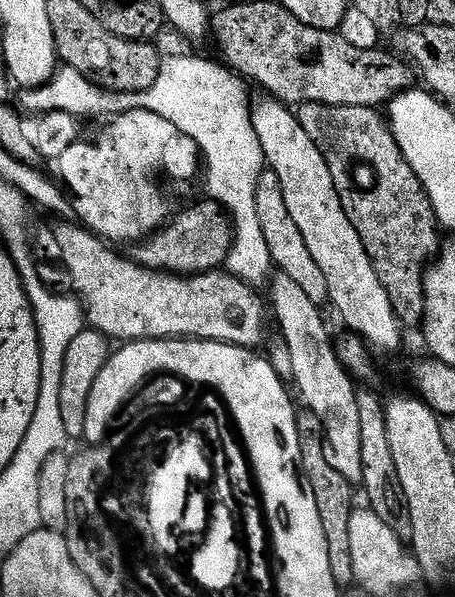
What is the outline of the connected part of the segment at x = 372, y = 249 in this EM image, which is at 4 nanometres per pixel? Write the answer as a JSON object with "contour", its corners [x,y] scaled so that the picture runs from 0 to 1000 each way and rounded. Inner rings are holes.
{"contour":[[[664,171],[648,179],[646,189],[655,208],[673,214],[673,228],[690,235],[690,248],[699,248],[716,268],[725,281],[725,302],[734,302],[734,315],[752,342],[752,355],[760,355],[760,369],[778,375],[778,389],[787,389],[787,402],[796,402],[796,415],[804,415],[804,429],[813,429],[813,442],[822,442],[822,456],[840,482],[848,482],[848,496],[873,534],[890,548],[912,539],[916,544],[932,529],[927,461],[936,434],[960,410],[963,374],[941,323],[884,261],[862,216],[813,178]],[[778,275],[818,281],[822,303],[813,315],[776,307]]]}

